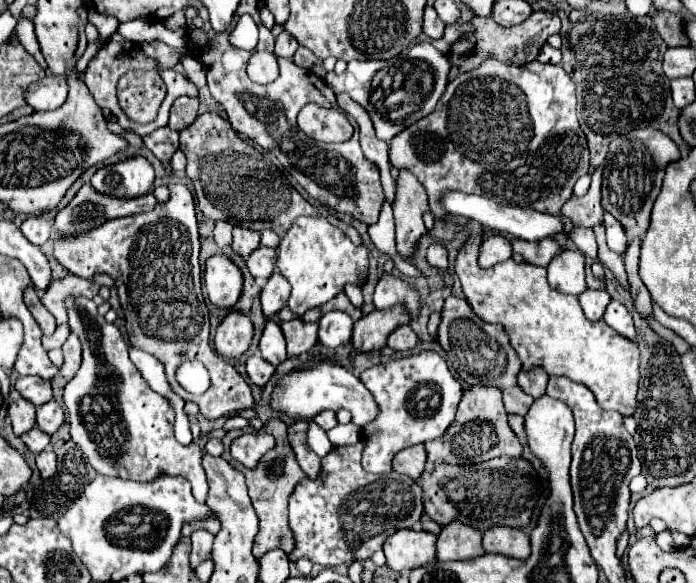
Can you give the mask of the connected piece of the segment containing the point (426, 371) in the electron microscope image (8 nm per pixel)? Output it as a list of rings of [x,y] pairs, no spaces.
[[[423,351],[417,355],[405,357],[405,359],[391,361],[387,365],[375,365],[361,373],[361,381],[371,391],[373,399],[379,407],[379,415],[361,429],[361,441],[365,445],[361,465],[367,473],[389,473],[395,453],[399,453],[405,447],[425,443],[427,439],[441,437],[445,433],[445,429],[449,427],[449,423],[453,423],[453,419],[455,419],[455,411],[457,411],[457,405],[461,401],[461,391],[463,391],[459,381],[447,369],[445,359],[441,355],[437,355],[435,351]]]

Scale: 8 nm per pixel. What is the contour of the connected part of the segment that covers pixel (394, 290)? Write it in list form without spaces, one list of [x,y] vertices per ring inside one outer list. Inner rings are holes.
[[[385,273],[375,287],[375,307],[389,309],[395,303],[405,303],[413,311],[413,319],[419,315],[419,293],[403,279]]]

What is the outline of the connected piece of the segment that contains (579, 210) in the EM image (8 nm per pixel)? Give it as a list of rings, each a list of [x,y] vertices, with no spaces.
[[[603,165],[593,171],[593,181],[585,197],[571,197],[569,203],[561,209],[561,213],[571,219],[579,227],[593,227],[603,219],[601,207],[601,181],[603,181]]]

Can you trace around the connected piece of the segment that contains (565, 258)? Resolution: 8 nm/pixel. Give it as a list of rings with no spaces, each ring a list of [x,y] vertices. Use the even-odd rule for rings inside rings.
[[[563,251],[549,263],[549,285],[561,293],[581,295],[587,289],[585,283],[585,257],[581,251]]]

